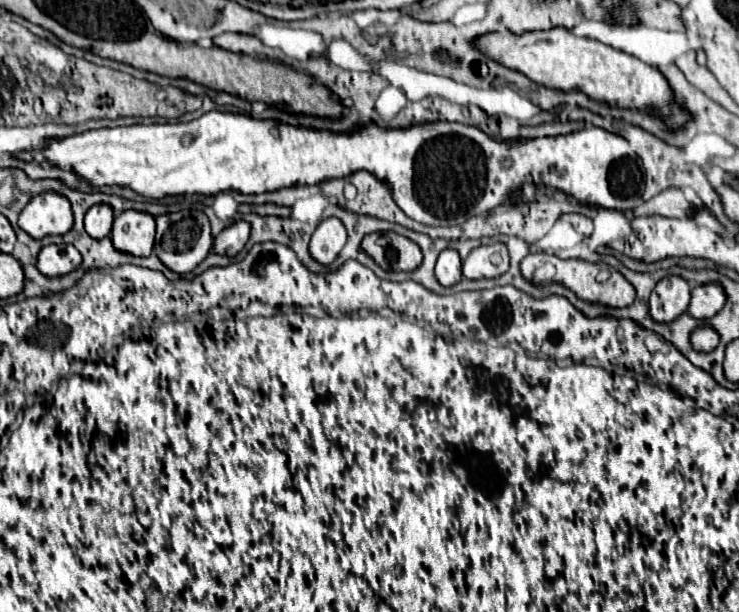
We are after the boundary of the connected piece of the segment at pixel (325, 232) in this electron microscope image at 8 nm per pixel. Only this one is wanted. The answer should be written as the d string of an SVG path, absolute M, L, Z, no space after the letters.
M329 217L317 225L317 229L311 237L311 243L309 243L309 253L319 263L329 265L335 261L335 257L339 255L339 251L345 245L345 241L347 241L345 225L337 217Z

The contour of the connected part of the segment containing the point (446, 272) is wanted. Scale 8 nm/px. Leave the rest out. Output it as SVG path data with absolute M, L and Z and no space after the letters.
M445 249L441 251L435 267L435 275L441 285L449 287L455 285L461 279L461 257L455 249Z

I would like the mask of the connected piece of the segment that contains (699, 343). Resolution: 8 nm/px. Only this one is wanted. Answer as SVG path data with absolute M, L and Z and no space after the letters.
M701 325L691 333L691 343L695 351L713 351L719 345L719 335L713 327Z

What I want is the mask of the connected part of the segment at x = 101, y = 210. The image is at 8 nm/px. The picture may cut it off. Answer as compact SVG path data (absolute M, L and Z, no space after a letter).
M99 203L93 205L87 215L85 215L85 231L93 237L93 239L103 239L111 233L111 225L113 225L113 209L107 203Z

